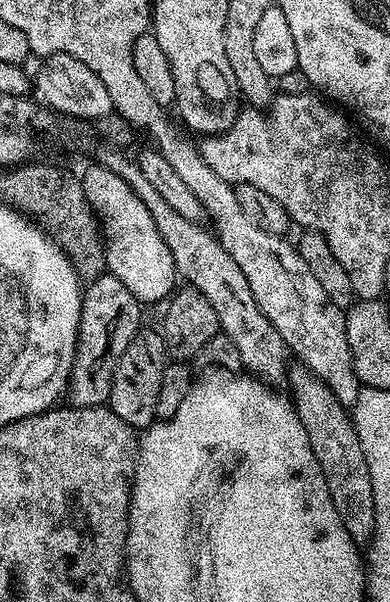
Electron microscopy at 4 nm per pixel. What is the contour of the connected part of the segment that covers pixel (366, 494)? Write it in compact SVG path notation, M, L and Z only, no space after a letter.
M296 366L290 372L291 397L302 426L310 438L314 458L322 466L334 510L342 518L348 533L357 546L364 546L372 539L374 530L374 490L370 486L370 470L366 466L366 454L362 454L362 442L358 442L356 427L349 409L308 368Z

